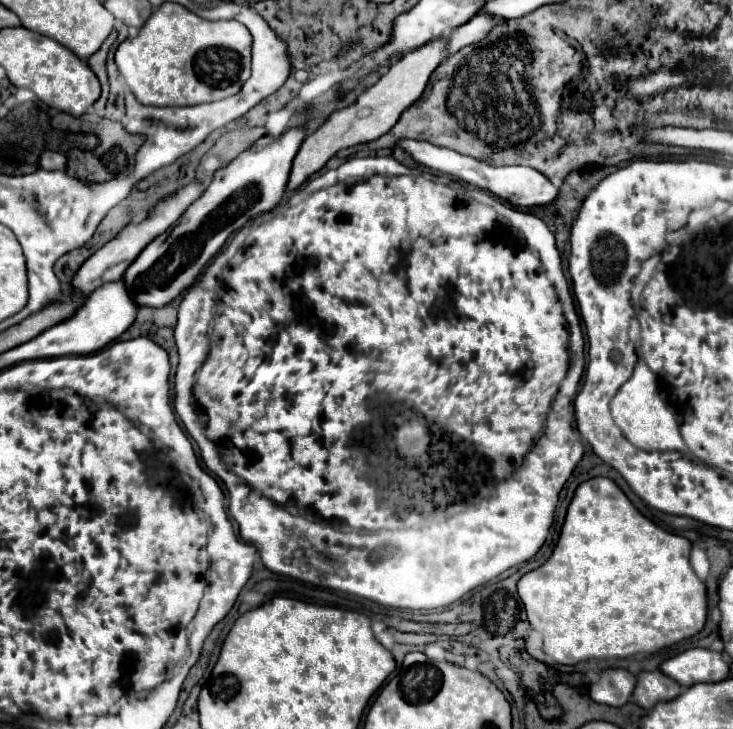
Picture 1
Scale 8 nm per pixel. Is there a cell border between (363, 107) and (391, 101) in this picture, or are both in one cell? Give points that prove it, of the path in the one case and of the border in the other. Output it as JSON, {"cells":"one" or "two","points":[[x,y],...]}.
{"cells":"one","points":[[376,101]]}

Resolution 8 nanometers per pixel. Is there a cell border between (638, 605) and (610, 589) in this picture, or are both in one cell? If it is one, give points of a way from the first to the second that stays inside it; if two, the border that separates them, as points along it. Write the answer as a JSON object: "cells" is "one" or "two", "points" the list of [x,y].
{"cells":"one","points":[[623,597]]}

